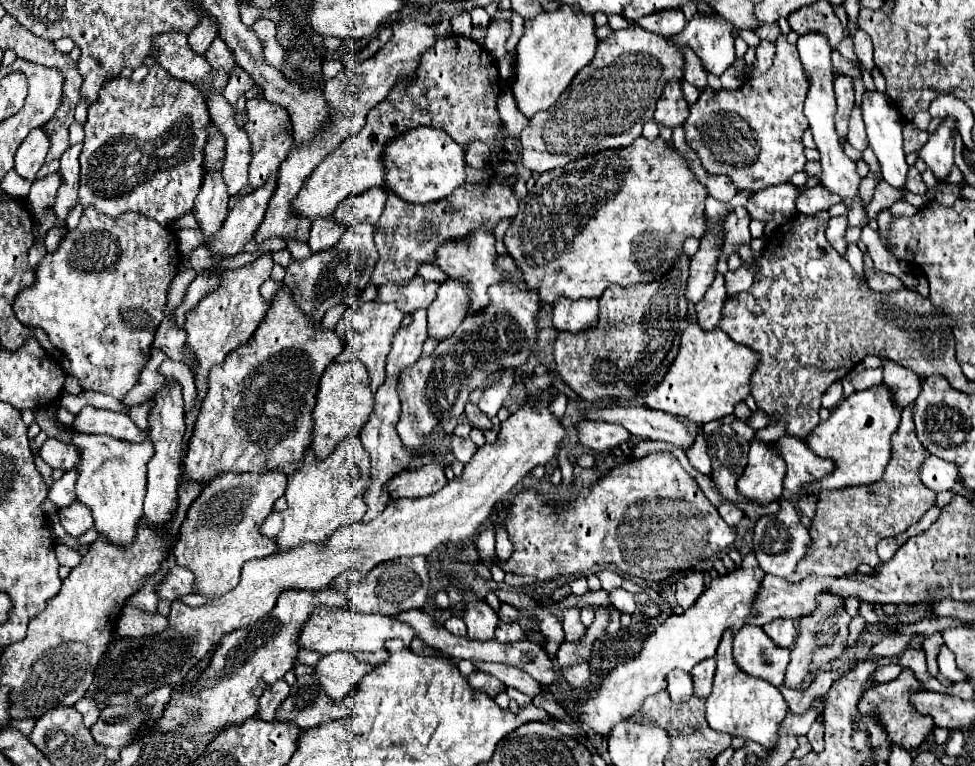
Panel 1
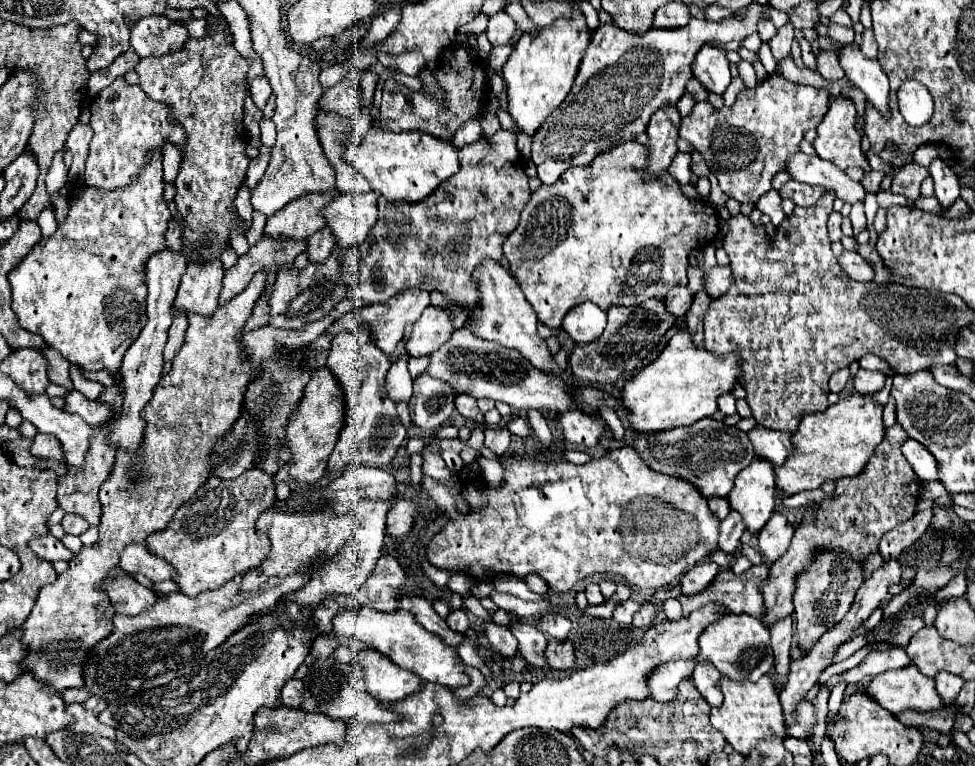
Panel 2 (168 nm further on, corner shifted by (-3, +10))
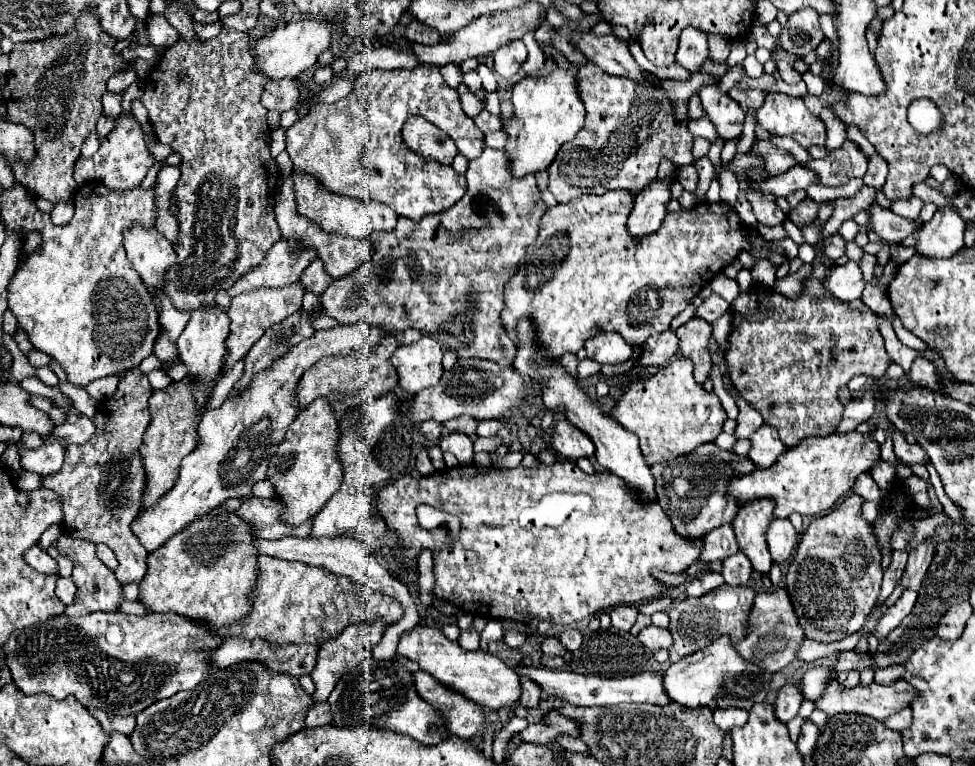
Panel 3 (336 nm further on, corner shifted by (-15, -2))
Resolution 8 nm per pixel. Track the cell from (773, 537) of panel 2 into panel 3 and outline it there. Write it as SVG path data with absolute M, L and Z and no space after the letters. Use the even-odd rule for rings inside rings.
M776 518L768 528L768 548L774 562L786 562L798 544L798 532L788 518Z

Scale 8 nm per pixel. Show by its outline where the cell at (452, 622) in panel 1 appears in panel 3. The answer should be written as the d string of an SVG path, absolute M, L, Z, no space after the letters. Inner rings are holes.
M474 624L466 630L460 632L460 638L458 638L458 644L464 648L464 650L478 650L478 644L480 644L480 632L474 628Z

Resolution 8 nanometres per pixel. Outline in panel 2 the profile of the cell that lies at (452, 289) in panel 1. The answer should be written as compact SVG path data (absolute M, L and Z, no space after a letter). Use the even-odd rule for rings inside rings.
M426 308L414 322L414 328L404 344L408 356L432 356L452 336L452 322L444 310Z

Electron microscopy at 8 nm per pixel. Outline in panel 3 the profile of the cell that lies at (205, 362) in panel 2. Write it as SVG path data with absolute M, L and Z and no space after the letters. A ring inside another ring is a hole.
M184 378L180 382L170 384L164 390L156 390L150 396L150 426L144 434L144 442L140 446L140 458L146 472L146 484L142 494L142 508L140 512L154 508L160 498L170 492L178 480L178 466L184 456L194 452L194 448L200 444L198 436L198 406L194 398L194 382L192 378Z

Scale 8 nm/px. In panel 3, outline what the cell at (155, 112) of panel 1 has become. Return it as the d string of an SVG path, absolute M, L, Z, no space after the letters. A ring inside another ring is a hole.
M122 112L116 118L116 126L112 130L112 134L108 134L102 144L100 150L92 156L94 166L96 166L96 180L100 180L106 188L116 190L116 192L128 192L140 186L140 182L144 180L144 176L148 174L148 170L154 166L154 156L144 140L144 132L142 132L142 124L134 118L132 112Z

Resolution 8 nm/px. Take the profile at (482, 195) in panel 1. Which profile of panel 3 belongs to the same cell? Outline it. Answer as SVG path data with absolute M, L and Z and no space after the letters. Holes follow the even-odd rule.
M486 146L478 158L470 160L466 178L466 194L452 208L426 216L422 224L398 218L394 230L372 232L368 236L368 242L374 248L370 260L352 274L332 280L328 290L322 294L324 314L336 318L340 324L356 324L364 320L366 324L386 332L416 328L424 334L432 334L442 346L456 350L458 360L480 356L496 360L502 366L512 366L516 346L502 326L504 288L518 272L518 264L524 258L526 248L536 242L538 222L546 212L546 204L540 198L540 190L532 174L520 178L512 174L510 158L504 150Z

